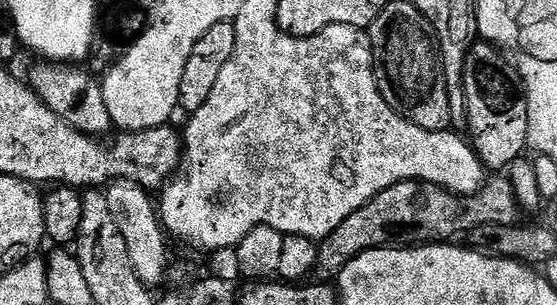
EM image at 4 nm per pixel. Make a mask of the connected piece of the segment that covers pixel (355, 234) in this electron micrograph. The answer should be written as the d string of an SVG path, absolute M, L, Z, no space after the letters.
M504 175L489 176L476 193L465 197L434 183L399 181L394 187L386 187L386 191L374 195L370 203L358 207L342 227L334 227L332 234L319 242L315 272L321 273L324 279L339 278L346 266L372 249L448 243L455 238L452 237L455 233L467 235L474 227L486 223L515 225L521 220L520 216L522 210L516 201L514 187Z

